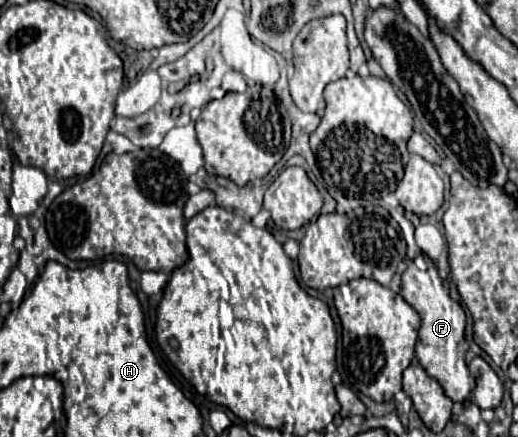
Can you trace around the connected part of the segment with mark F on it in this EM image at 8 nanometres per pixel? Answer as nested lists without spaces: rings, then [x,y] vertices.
[[[417,257],[411,261],[413,267],[407,267],[403,273],[403,299],[421,315],[421,329],[419,329],[419,339],[415,347],[415,357],[421,363],[421,367],[431,375],[433,379],[439,381],[443,387],[445,395],[455,401],[455,403],[467,403],[469,395],[473,393],[475,379],[465,363],[465,351],[467,341],[463,337],[465,331],[465,311],[457,301],[451,299],[449,289],[445,283],[439,279],[437,269],[429,257]]]

